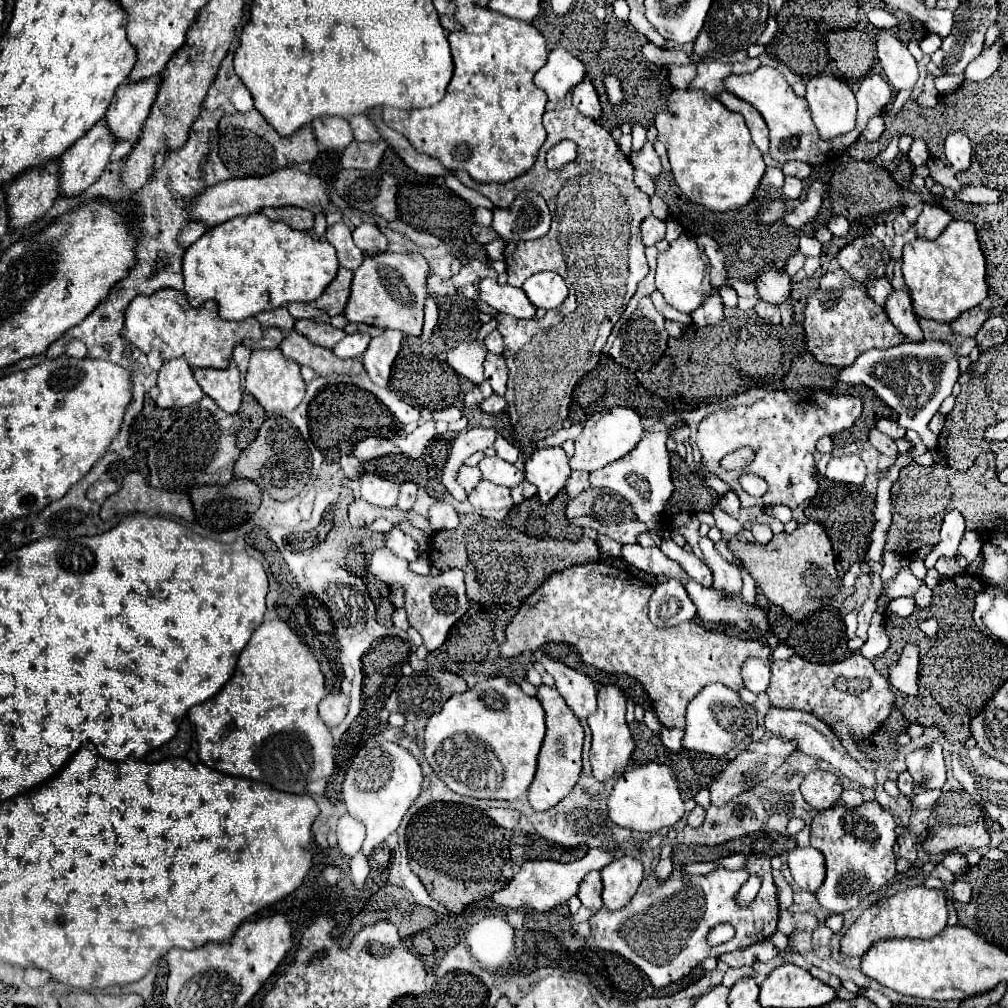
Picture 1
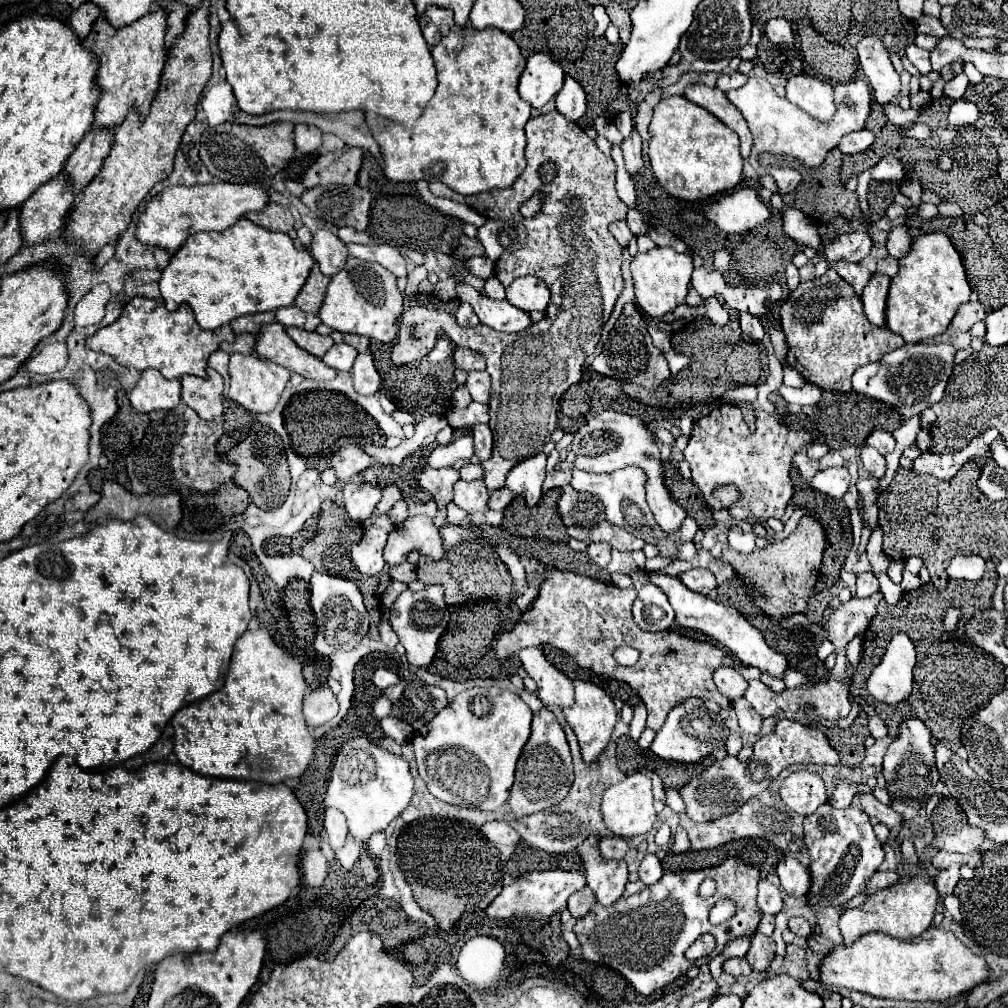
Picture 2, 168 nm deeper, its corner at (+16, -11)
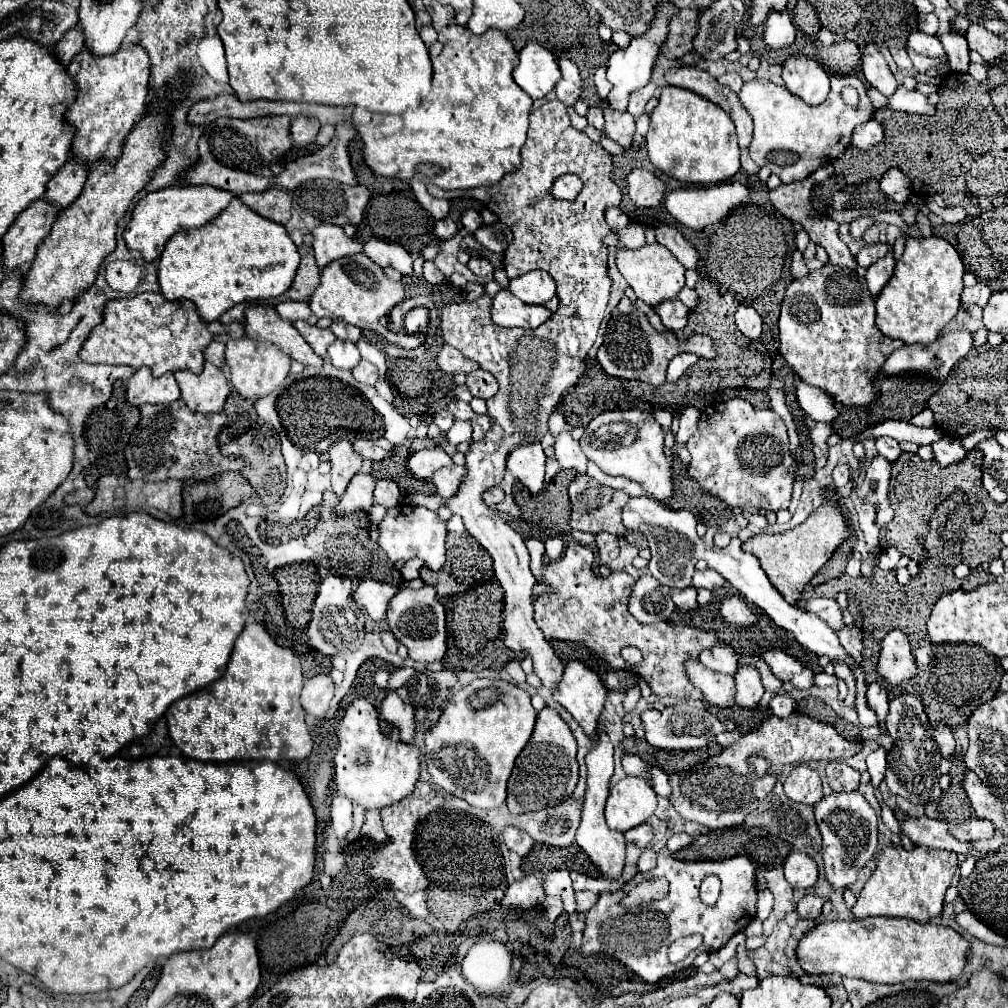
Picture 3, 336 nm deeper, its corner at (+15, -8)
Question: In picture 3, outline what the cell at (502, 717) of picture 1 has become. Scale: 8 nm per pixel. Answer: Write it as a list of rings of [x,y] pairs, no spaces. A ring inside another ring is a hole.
[[[473,679],[467,687],[457,691],[445,705],[437,725],[425,731],[425,765],[433,785],[447,793],[465,799],[481,809],[495,809],[507,799],[507,779],[513,771],[517,755],[527,745],[535,727],[535,709],[525,689],[501,679]]]

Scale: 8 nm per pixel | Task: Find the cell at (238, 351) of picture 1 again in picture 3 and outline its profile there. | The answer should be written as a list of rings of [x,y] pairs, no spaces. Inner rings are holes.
[[[213,341],[207,349],[205,349],[205,359],[217,367],[225,367],[225,343]]]

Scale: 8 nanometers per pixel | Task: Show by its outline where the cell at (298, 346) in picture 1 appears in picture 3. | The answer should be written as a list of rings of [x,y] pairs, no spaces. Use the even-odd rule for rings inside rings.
[[[247,307],[245,309],[245,331],[253,341],[269,341],[287,353],[293,361],[303,365],[321,367],[325,361],[309,349],[309,343],[293,329],[289,321],[283,321],[273,307]]]

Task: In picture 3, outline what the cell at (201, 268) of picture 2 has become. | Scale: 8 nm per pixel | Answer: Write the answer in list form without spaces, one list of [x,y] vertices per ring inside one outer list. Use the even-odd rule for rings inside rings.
[[[233,199],[233,205],[209,225],[171,237],[157,275],[167,301],[193,301],[199,317],[209,323],[237,303],[281,297],[293,285],[299,263],[301,255],[283,225],[253,213],[239,199]]]

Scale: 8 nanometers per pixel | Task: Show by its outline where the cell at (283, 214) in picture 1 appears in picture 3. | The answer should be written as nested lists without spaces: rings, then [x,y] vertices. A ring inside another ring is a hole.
[[[267,189],[259,193],[241,193],[239,199],[261,217],[285,225],[291,219],[291,197],[285,189]]]

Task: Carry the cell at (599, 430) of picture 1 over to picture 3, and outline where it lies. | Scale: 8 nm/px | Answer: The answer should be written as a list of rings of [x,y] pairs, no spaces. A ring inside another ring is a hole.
[[[641,409],[603,411],[585,429],[581,449],[607,475],[623,475],[637,481],[657,501],[669,505],[673,495],[671,463],[663,453],[663,431],[651,413]]]

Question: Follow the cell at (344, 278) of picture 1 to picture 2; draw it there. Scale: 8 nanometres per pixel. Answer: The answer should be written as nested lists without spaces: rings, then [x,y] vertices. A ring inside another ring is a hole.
[[[314,262],[312,266],[312,272],[304,284],[304,288],[298,292],[296,296],[296,306],[306,310],[306,312],[312,312],[316,314],[322,306],[322,300],[324,300],[324,292],[326,292],[326,286],[328,286],[330,278],[324,276],[320,270],[318,270],[318,264]]]

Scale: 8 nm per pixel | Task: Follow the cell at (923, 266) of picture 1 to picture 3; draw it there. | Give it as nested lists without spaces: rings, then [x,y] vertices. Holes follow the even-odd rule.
[[[909,237],[905,243],[905,253],[901,255],[901,259],[895,265],[895,273],[889,279],[889,283],[883,287],[881,295],[875,299],[875,307],[877,307],[877,327],[881,329],[883,335],[891,337],[891,339],[901,339],[903,343],[933,343],[937,339],[937,335],[941,333],[941,329],[955,317],[955,313],[959,311],[961,303],[961,291],[963,291],[963,275],[965,275],[965,267],[961,263],[961,257],[957,253],[957,249],[945,241],[943,237]]]

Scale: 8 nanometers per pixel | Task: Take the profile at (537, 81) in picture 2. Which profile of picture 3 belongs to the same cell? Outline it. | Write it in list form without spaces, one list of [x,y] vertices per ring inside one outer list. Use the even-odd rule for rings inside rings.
[[[529,43],[519,51],[519,65],[513,71],[513,77],[531,99],[541,99],[557,85],[561,69],[551,51],[539,43]]]

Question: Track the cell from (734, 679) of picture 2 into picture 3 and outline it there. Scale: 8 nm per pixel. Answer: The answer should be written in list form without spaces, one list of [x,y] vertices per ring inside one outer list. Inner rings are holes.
[[[727,645],[701,653],[699,661],[701,661],[701,665],[705,665],[707,669],[711,669],[715,673],[725,673],[731,677],[737,673],[737,655]]]

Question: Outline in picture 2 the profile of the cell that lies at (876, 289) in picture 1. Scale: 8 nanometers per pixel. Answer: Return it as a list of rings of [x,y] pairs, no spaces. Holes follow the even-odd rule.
[[[840,262],[840,264],[828,264],[828,268],[836,270],[848,284],[852,284],[856,288],[856,294],[862,294],[864,286],[870,280],[870,272],[866,266],[862,264],[848,264],[848,262]]]

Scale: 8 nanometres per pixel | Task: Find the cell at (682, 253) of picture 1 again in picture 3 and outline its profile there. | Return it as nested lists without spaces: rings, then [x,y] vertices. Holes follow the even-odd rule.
[[[659,243],[643,245],[641,249],[621,249],[617,255],[617,267],[621,275],[627,279],[629,287],[635,291],[635,295],[651,307],[667,299],[675,299],[685,285],[685,267],[677,261],[677,257],[667,247]]]

